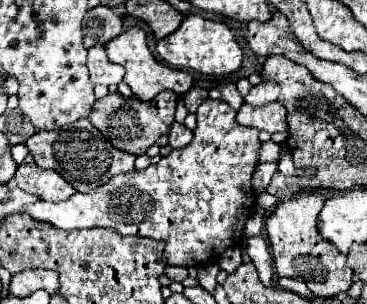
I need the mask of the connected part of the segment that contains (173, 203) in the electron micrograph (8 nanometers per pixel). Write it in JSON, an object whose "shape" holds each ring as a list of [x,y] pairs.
{"shape":[[[205,100],[197,110],[197,128],[193,140],[163,156],[157,164],[149,164],[145,170],[133,170],[129,174],[113,176],[107,184],[87,194],[73,194],[63,202],[43,202],[23,206],[19,212],[47,222],[59,230],[81,228],[111,228],[121,236],[145,236],[165,242],[165,260],[173,266],[199,266],[217,260],[227,248],[239,246],[243,238],[243,226],[247,222],[247,208],[255,202],[251,188],[251,176],[259,162],[259,130],[237,124],[237,112],[221,100]]]}

